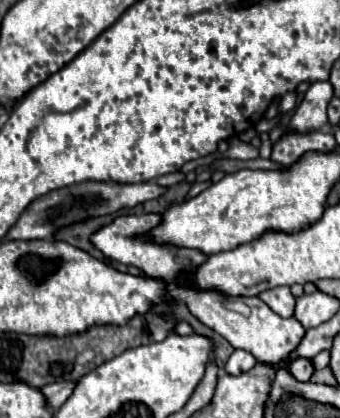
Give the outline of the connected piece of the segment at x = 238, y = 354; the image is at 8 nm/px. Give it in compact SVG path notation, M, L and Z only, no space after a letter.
M235 349L225 365L225 371L231 373L231 375L239 375L243 371L249 371L253 365L257 363L257 359L249 353L249 351L243 351L243 349Z

